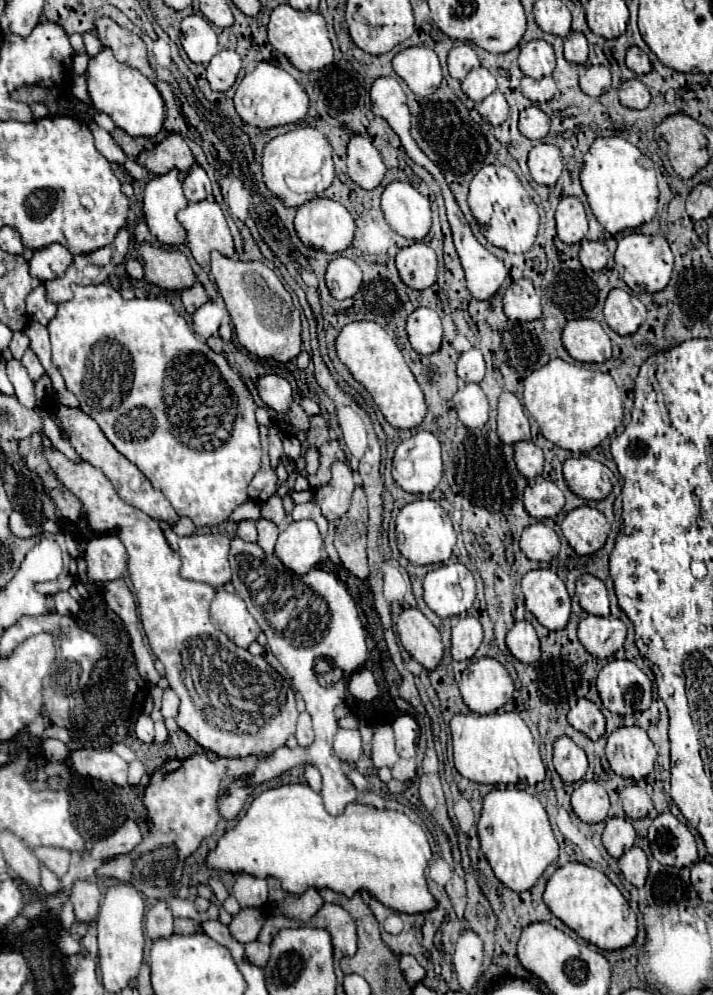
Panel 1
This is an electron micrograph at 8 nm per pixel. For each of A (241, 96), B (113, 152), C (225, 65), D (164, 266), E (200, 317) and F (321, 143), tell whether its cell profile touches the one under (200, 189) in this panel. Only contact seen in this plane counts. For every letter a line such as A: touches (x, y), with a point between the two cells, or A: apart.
A: apart
B: apart
C: apart
D: apart
E: apart
F: apart

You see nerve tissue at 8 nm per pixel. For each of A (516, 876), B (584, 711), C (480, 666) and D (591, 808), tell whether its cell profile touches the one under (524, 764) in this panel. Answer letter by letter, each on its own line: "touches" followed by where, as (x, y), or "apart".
A: touches (507, 785)
B: apart
C: touches (487, 713)
D: apart

